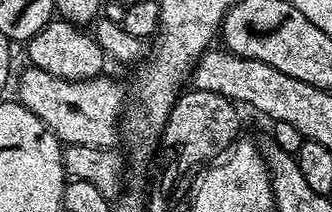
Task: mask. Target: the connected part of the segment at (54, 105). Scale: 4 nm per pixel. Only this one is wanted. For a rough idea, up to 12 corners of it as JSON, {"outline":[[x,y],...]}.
{"outline":[[24,66],[18,102],[64,145],[116,146],[123,87]]}

